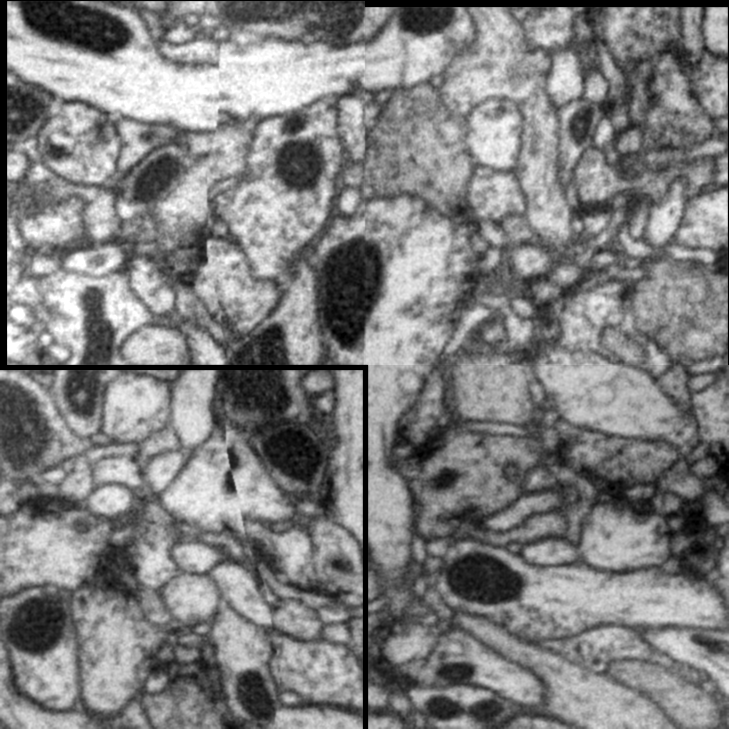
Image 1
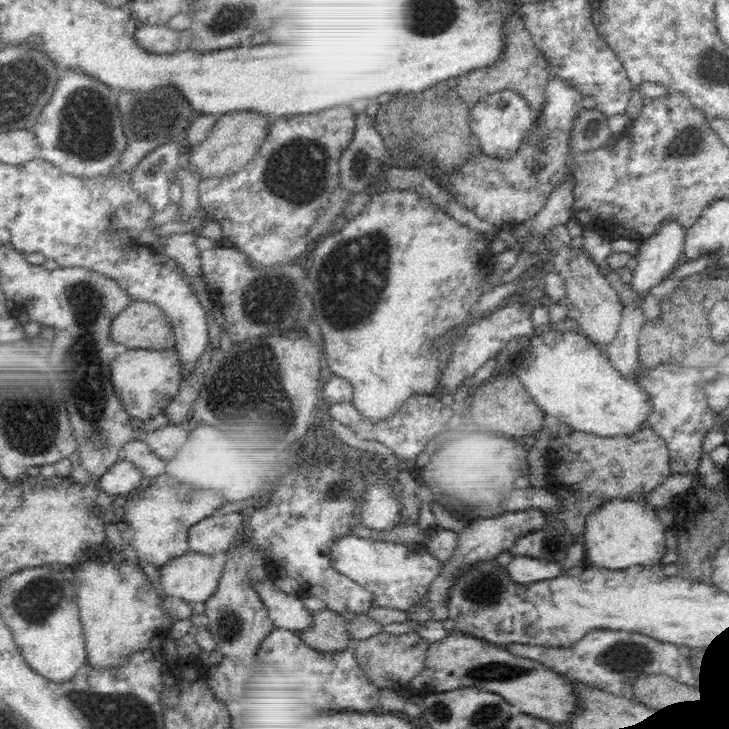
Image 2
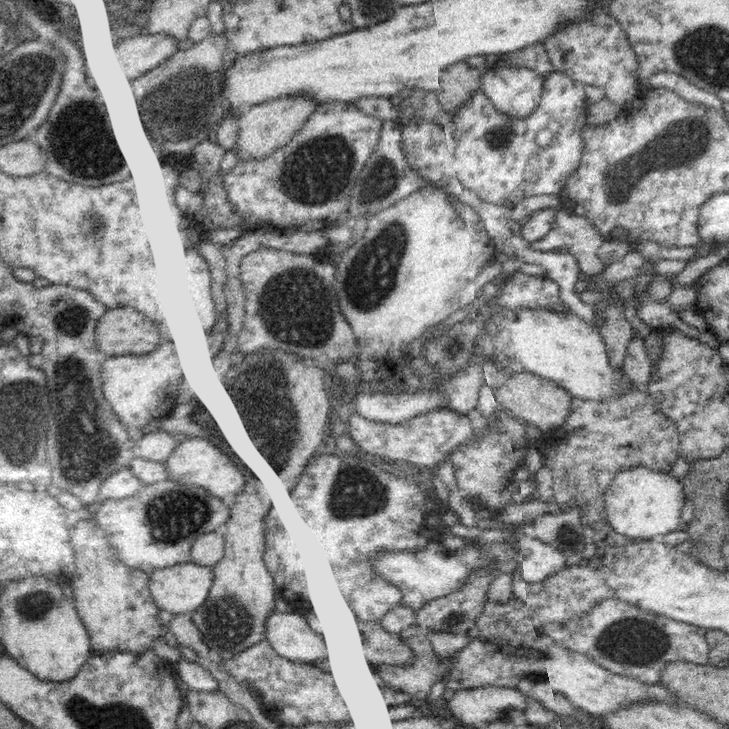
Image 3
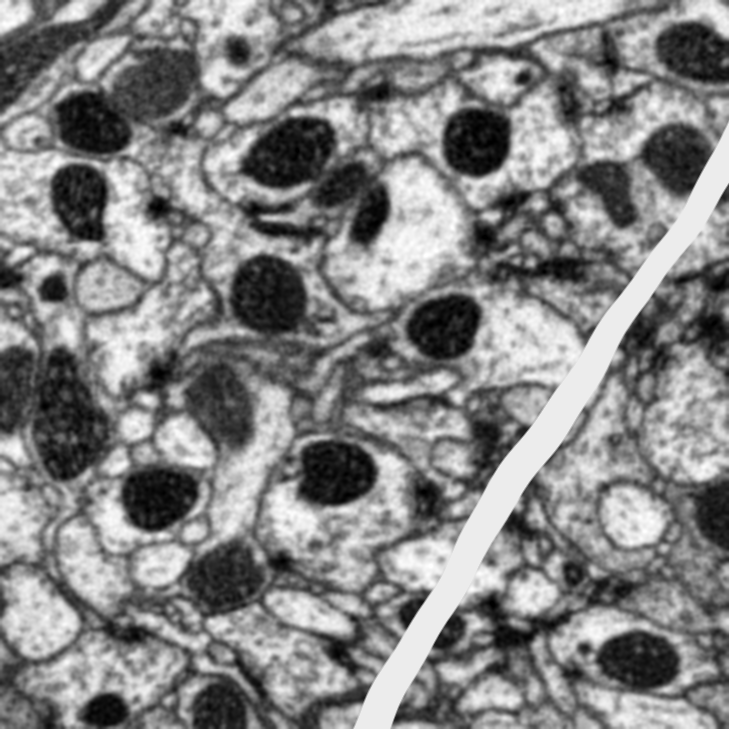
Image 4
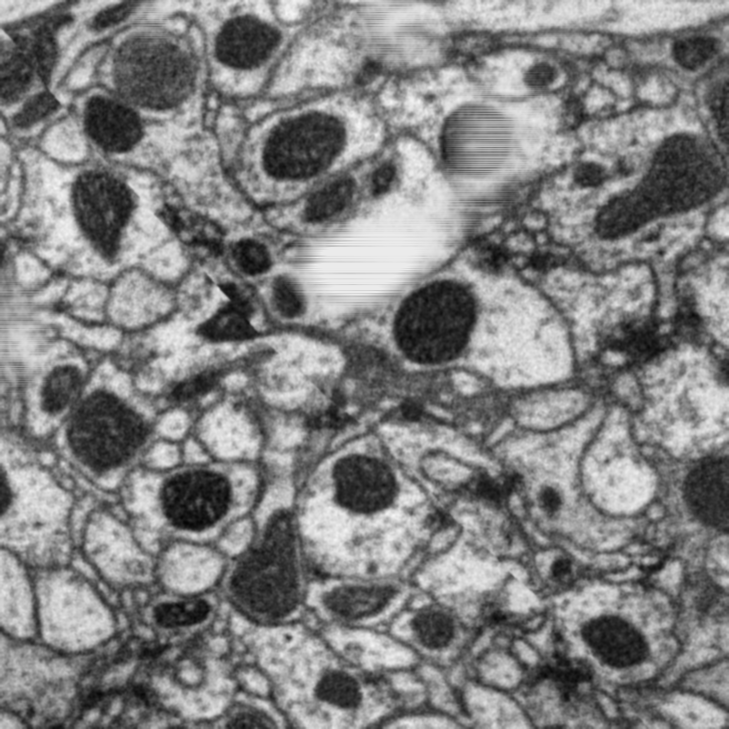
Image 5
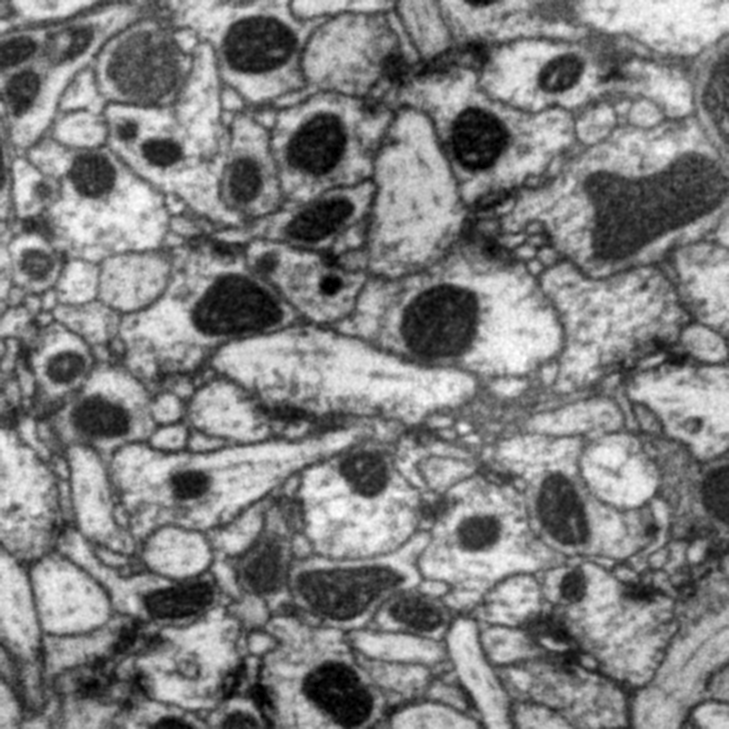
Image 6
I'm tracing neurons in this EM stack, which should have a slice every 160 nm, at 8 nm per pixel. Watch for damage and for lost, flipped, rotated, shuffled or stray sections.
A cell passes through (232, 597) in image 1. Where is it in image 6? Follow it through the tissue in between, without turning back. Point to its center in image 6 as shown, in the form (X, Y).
(392, 647)

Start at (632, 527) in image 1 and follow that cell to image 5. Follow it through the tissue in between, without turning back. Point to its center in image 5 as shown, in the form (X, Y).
(619, 479)

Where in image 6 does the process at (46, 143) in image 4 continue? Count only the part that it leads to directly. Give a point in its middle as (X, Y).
(80, 129)

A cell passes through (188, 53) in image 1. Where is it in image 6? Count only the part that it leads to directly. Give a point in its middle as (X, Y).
(83, 90)

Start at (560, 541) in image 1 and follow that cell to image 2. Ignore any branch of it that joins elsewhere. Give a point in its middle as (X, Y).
(522, 570)

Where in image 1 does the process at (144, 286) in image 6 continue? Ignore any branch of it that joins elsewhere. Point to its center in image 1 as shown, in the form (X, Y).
(155, 348)

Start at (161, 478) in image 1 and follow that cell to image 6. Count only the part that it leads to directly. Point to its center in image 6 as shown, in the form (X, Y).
(166, 409)

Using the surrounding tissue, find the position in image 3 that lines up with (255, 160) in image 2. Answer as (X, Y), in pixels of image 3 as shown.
(274, 164)

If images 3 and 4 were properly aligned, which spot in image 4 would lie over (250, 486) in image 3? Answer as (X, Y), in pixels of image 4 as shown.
(228, 472)

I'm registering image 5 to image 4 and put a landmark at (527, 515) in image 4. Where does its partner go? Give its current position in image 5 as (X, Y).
(503, 501)

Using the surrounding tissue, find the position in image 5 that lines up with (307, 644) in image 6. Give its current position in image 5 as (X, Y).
(314, 652)

